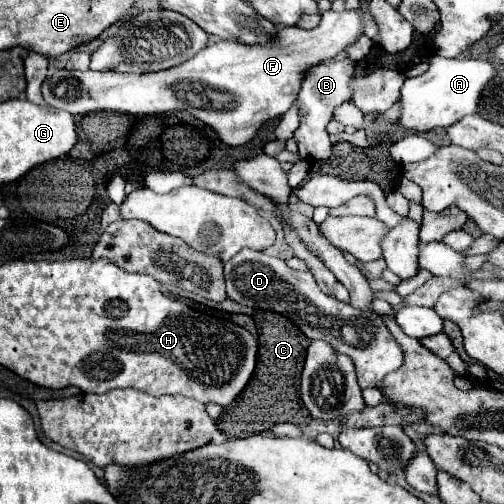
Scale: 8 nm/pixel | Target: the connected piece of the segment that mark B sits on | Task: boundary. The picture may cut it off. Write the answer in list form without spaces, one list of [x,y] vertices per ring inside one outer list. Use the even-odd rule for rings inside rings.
[[[344,58],[344,60],[324,60],[322,64],[310,68],[302,78],[302,88],[296,98],[300,126],[294,132],[294,138],[298,142],[298,152],[302,158],[312,156],[314,160],[328,160],[332,142],[328,140],[326,126],[334,118],[334,108],[338,108],[342,102],[350,102],[350,80],[354,80],[354,76],[356,76],[356,62]]]

